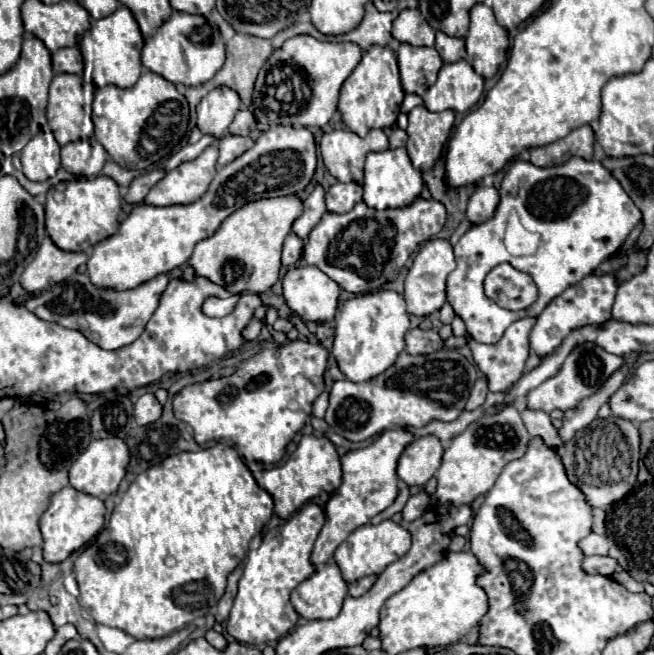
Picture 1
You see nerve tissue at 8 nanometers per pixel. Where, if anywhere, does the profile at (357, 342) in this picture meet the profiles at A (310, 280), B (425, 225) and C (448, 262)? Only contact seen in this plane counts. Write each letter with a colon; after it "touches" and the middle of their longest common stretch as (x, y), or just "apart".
A: touches (336, 314)
B: touches (368, 292)
C: touches (405, 304)

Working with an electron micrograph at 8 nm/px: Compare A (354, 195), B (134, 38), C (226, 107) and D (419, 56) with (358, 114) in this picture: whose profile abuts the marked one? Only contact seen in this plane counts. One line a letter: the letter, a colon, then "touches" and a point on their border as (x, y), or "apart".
A: apart
B: apart
C: apart
D: touches (398, 71)

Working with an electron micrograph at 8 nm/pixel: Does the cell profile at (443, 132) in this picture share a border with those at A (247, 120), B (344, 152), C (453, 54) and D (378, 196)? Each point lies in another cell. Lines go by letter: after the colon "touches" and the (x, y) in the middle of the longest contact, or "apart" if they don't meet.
A: apart
B: apart
C: apart
D: touches (410, 160)

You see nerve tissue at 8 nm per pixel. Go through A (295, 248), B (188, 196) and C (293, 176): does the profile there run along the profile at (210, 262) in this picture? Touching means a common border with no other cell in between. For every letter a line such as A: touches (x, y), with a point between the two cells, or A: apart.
A: touches (282, 248)
B: apart
C: touches (236, 210)

